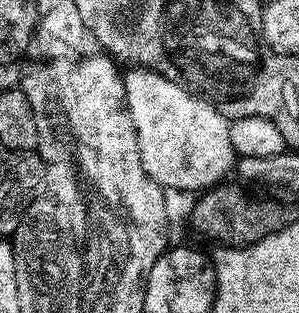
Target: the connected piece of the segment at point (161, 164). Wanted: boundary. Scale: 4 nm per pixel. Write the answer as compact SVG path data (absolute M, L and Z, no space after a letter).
M132 67L124 75L127 108L135 123L143 169L164 189L199 192L214 189L236 167L237 153L229 138L227 117L201 96L186 92L161 74L147 68Z

